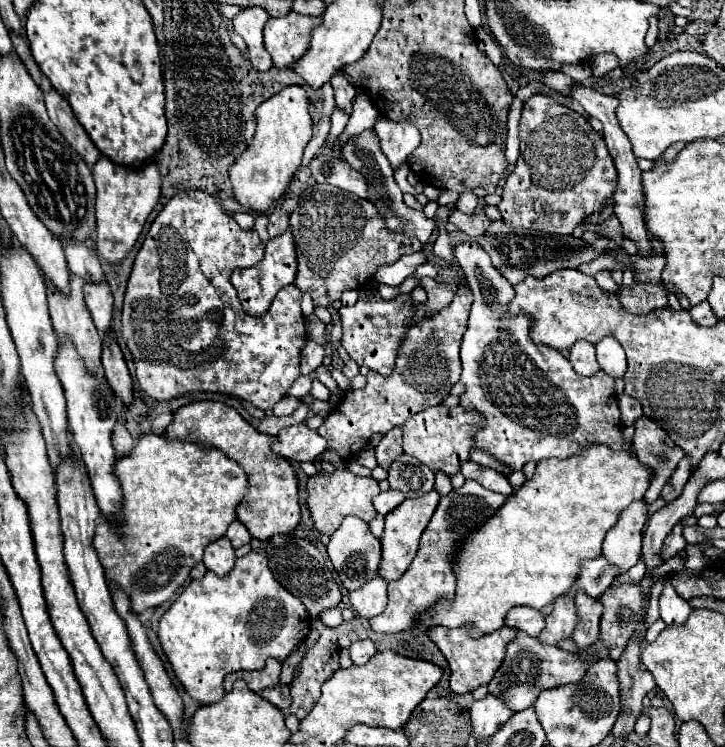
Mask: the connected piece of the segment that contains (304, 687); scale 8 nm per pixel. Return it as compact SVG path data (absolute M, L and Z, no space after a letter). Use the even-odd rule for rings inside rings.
M313 619L311 621L311 629L319 633L317 643L307 651L307 655L303 657L303 661L299 663L299 673L297 677L289 683L291 689L291 709L287 709L287 715L295 715L299 721L305 719L309 715L309 711L315 707L315 703L321 697L321 685L327 677L331 677L331 673L335 673L339 669L339 643L337 643L337 633L333 627L323 625L321 619Z

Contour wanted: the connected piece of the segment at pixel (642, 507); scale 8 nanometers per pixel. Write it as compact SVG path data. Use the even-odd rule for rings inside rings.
M631 503L621 513L617 525L607 531L607 537L603 541L603 557L609 561L611 567L617 567L619 573L629 571L637 563L637 559L641 555L641 531L643 531L645 521L647 521L647 505L645 503Z

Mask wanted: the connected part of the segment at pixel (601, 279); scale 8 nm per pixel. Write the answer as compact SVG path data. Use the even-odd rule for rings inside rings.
M599 271L595 275L595 281L597 285L603 289L603 291L609 291L609 293L615 293L619 289L619 285L615 285L615 281L611 279L611 273L609 271Z

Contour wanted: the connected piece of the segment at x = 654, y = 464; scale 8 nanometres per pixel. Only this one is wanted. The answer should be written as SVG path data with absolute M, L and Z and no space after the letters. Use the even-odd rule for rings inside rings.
M639 417L639 421L635 423L633 453L641 463L655 471L655 475L651 477L651 487L645 493L645 501L653 503L661 495L663 485L673 475L677 463L685 453L649 417Z

